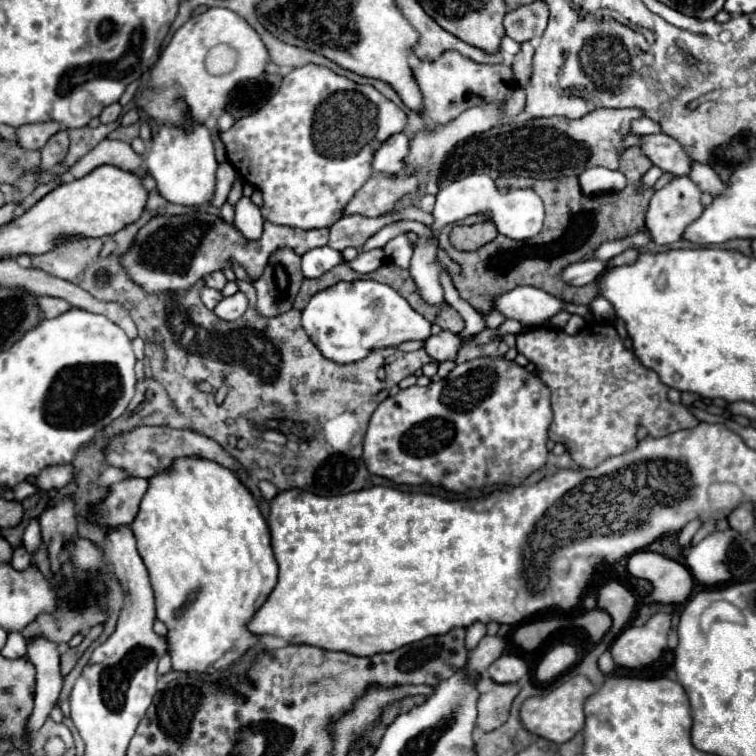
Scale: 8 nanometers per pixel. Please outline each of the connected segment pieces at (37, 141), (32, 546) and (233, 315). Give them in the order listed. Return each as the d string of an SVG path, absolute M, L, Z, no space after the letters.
M36 123L36 125L22 125L18 127L18 145L24 149L42 149L46 141L62 129L60 123Z
M32 519L24 531L24 537L22 537L22 543L24 547L34 553L38 549L38 545L42 543L42 537L40 537L40 525L38 525L38 519Z
M238 291L238 293L232 295L232 297L224 297L224 299L216 305L214 313L216 313L220 319L224 319L224 321L234 321L234 319L238 319L240 315L244 315L246 307L248 307L246 295L244 295L242 291Z

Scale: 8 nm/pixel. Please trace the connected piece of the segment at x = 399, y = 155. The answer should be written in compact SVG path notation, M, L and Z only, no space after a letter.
M396 133L386 139L372 157L372 169L376 173L396 173L404 169L404 155L408 155L408 137Z

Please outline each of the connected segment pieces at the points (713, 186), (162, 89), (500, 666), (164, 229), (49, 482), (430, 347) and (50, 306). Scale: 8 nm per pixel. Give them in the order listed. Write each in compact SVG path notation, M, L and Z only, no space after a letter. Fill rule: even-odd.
M692 161L692 165L690 165L690 179L702 191L712 191L712 195L720 195L720 191L724 191L724 183L720 181L720 177L714 173L714 169L710 165Z
M212 7L212 9L208 9L208 11L202 13L202 15L194 15L188 23L184 23L184 25L174 33L172 41L168 43L168 47L164 49L164 53L162 53L158 65L156 65L154 71L152 71L152 77L150 77L150 81L148 81L148 105L142 107L142 109L144 109L154 121L158 121L158 123L176 123L176 125L188 127L188 125L186 125L186 119L184 119L184 117L186 117L184 107L188 107L188 109L190 109L190 115L194 117L194 121L204 123L206 117L210 115L210 111L214 111L214 109L224 109L224 103L228 103L228 91L232 91L232 87L236 87L236 83L240 83L240 79L256 79L256 75L262 75L262 73L264 73L264 67L266 67L268 61L270 61L270 59L268 59L268 51L266 51L262 39L256 35L256 31L254 31L248 23L244 23L244 19L240 19L240 15L236 15L234 11L228 11L228 9ZM220 43L230 45L230 47L236 51L238 59L236 59L236 65L234 65L234 69L232 69L230 73L218 77L218 75L208 73L208 69L206 69L206 55L208 55L208 51L210 51L212 47L216 47L216 45L220 45Z
M502 653L490 667L488 675L496 683L516 683L528 675L528 663L514 653Z
M194 211L186 215L174 217L152 217L136 235L132 247L120 255L120 265L128 273L128 277L140 285L148 295L158 293L184 293L194 283L204 279L214 271L224 271L232 263L240 265L246 275L256 281L274 251L282 247L294 249L298 255L304 255L310 249L324 247L328 243L328 227L324 229L292 229L284 225L274 225L264 221L262 237L256 241L246 239L234 223L224 221L222 217L210 215L206 211Z
M52 465L46 467L34 481L34 485L43 491L59 490L72 481L72 465Z
M442 331L440 335L432 335L428 341L426 341L426 351L428 355L442 363L442 361L454 361L458 351L462 347L462 339L458 333L452 333L452 331Z
M38 297L34 303L40 309L40 313L46 317L56 317L56 315L68 311L68 307L70 307L64 299L56 299L56 297Z

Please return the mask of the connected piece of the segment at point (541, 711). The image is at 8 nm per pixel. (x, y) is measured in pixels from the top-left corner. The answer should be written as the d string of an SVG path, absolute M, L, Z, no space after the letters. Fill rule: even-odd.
M574 675L568 681L554 687L546 695L528 697L520 707L520 721L530 733L536 733L536 735L540 735L540 737L544 737L548 741L554 741L554 743L566 743L578 731L582 731L582 727L584 727L582 705L584 705L584 699L588 695L592 695L592 691L596 691L596 687L586 677Z

